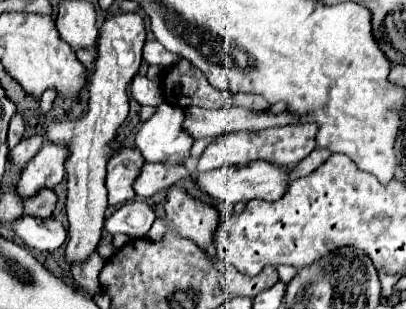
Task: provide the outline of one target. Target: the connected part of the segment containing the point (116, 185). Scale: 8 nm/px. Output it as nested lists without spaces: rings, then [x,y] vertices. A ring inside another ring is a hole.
[[[122,146],[108,162],[108,176],[106,176],[106,188],[108,188],[108,202],[112,206],[128,202],[136,196],[134,182],[136,174],[140,174],[146,160],[142,158],[140,150]]]

